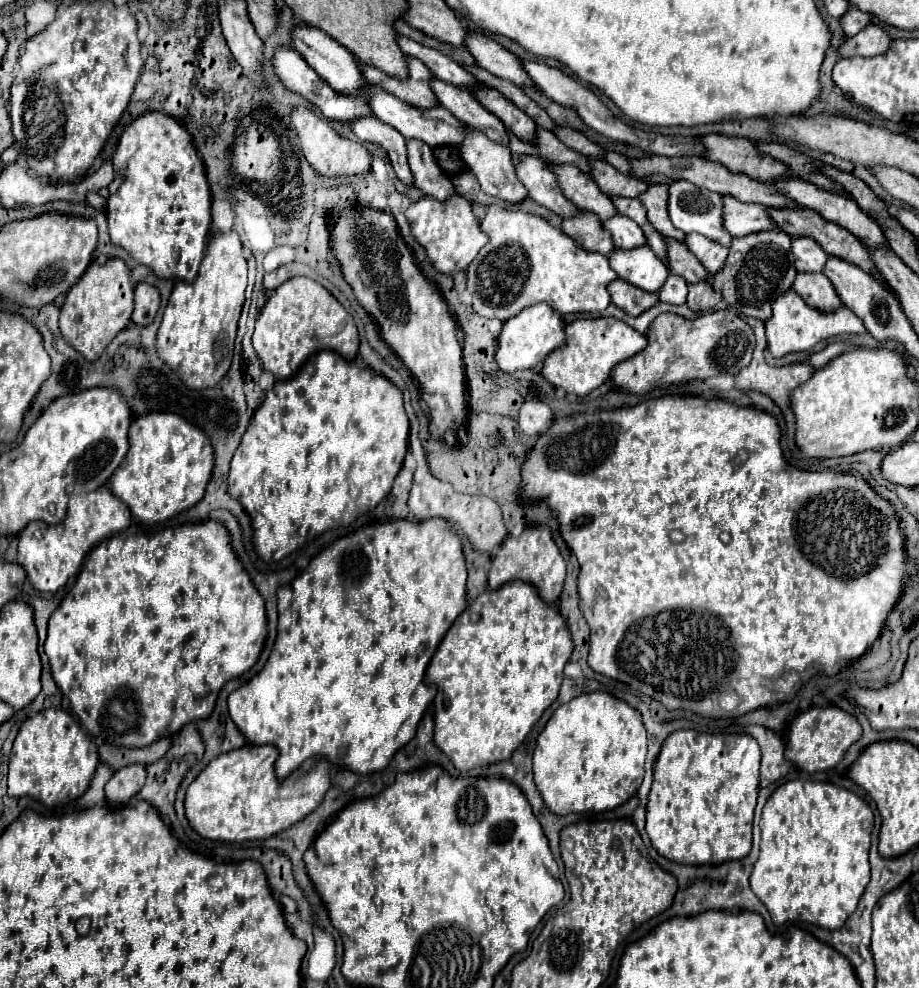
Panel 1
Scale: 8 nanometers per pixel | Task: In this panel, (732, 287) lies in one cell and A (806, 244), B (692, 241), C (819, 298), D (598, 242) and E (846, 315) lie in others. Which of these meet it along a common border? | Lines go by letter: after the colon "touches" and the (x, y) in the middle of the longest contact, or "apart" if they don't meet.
A: touches (793, 256)
B: touches (724, 263)
C: touches (793, 280)
D: apart
E: touches (773, 302)

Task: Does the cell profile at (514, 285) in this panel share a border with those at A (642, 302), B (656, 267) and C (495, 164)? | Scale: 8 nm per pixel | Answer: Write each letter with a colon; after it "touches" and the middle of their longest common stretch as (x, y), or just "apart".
A: touches (609, 290)
B: touches (612, 268)
C: touches (505, 204)

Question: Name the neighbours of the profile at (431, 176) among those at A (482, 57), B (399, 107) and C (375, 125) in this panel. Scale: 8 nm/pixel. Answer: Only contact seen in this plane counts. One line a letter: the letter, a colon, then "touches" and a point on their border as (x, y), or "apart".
A: apart
B: touches (422, 140)
C: touches (408, 163)

